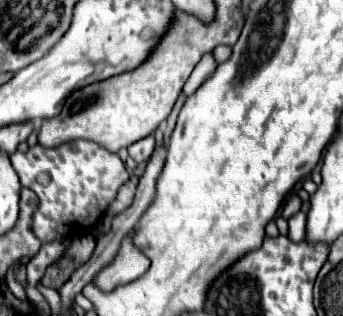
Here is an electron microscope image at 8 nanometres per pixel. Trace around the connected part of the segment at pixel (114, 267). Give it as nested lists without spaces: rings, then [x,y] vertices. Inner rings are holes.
[[[128,233],[122,239],[116,257],[106,267],[102,267],[100,273],[96,273],[96,277],[92,279],[92,283],[100,291],[108,293],[108,291],[116,289],[118,285],[132,283],[132,281],[136,281],[138,277],[142,277],[148,271],[150,261],[140,249],[136,249],[136,245],[132,241],[132,235],[134,233]]]

